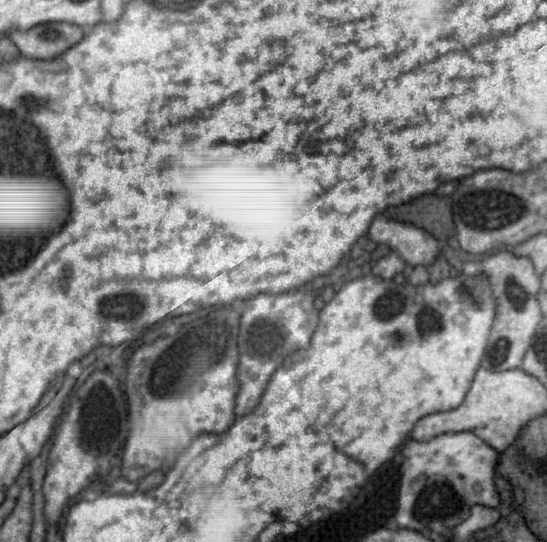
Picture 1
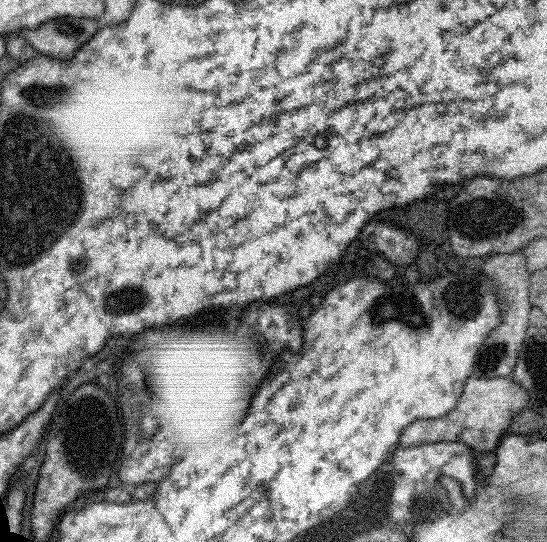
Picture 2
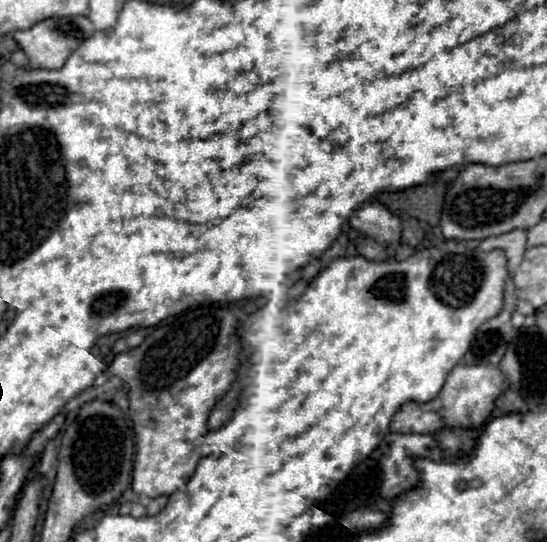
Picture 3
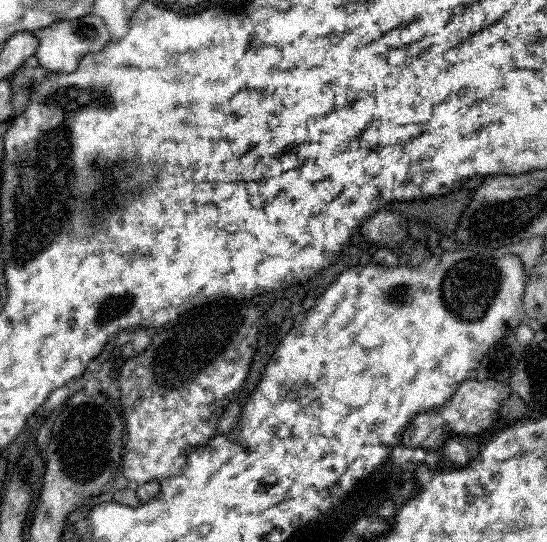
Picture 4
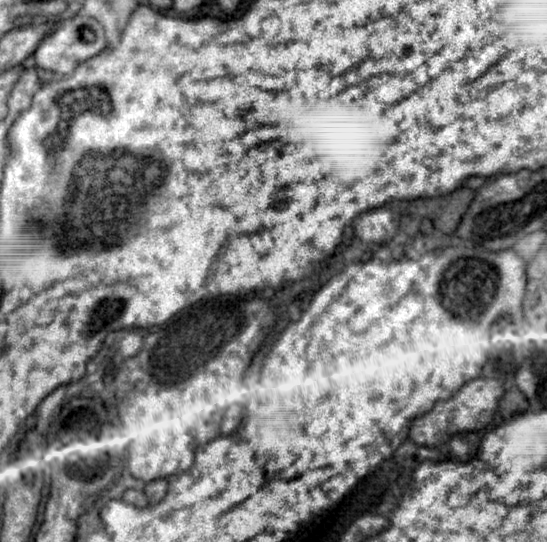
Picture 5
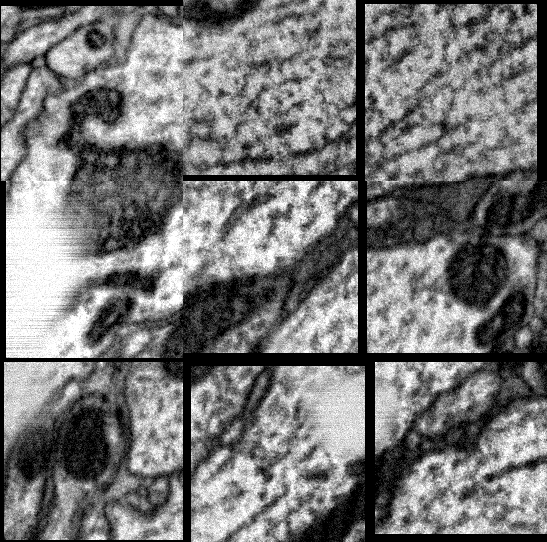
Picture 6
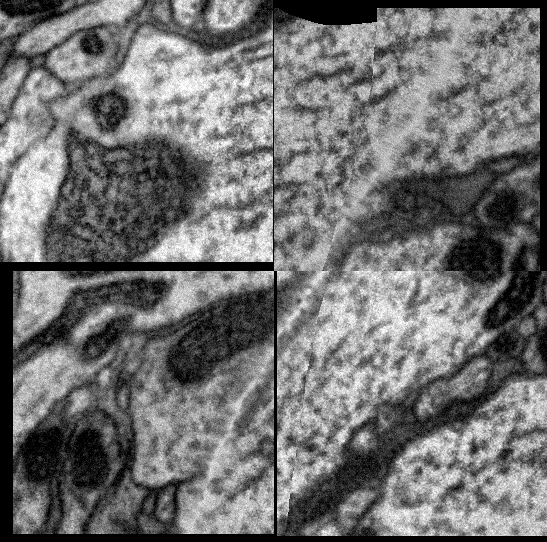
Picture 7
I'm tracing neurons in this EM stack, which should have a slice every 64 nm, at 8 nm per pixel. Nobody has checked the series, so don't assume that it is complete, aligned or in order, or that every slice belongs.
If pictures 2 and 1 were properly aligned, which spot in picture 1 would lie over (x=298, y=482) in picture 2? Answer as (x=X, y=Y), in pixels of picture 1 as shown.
(x=308, y=475)

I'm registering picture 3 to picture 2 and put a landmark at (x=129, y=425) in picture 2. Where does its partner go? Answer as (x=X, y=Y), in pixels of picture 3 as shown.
(x=139, y=438)

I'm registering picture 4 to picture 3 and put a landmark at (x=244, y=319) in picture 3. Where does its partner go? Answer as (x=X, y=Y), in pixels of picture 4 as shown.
(x=255, y=320)

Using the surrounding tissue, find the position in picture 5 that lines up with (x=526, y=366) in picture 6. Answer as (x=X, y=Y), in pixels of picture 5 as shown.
(x=521, y=373)

